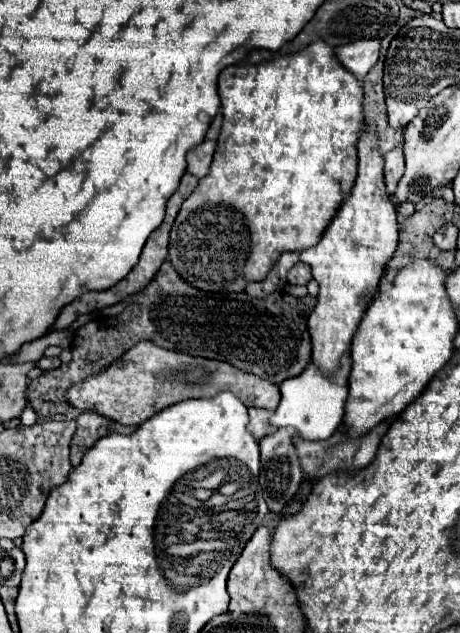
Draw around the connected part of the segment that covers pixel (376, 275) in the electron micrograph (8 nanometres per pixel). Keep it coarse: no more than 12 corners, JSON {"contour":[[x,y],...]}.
{"contour":[[379,132],[317,246],[313,362],[333,372],[399,242]]}

